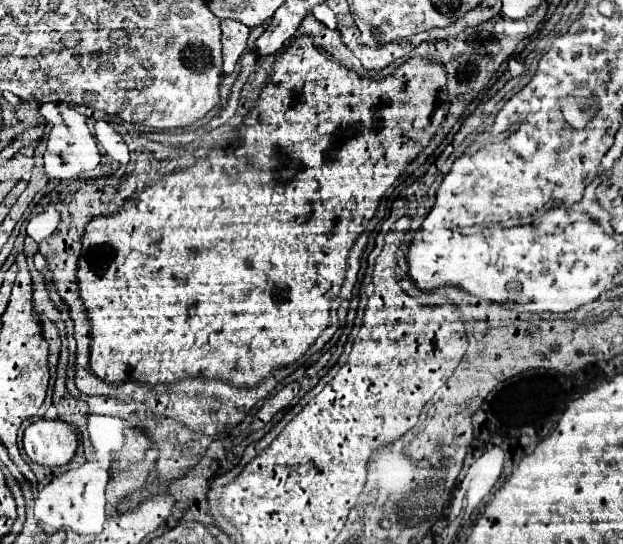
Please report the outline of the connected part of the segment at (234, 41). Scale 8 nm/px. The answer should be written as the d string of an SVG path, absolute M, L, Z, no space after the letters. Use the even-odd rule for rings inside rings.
M225 19L225 21L221 21L221 29L223 29L223 37L221 37L221 43L223 43L223 73L227 75L227 73L233 73L241 53L247 47L249 27L245 27L239 21Z

